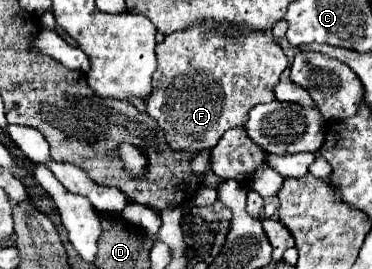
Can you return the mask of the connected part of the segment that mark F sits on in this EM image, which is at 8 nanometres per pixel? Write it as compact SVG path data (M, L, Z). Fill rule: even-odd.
M195 24L185 32L173 32L157 44L157 70L153 74L153 94L147 106L147 114L161 126L165 140L175 152L201 152L211 150L225 130L243 126L253 106L275 100L275 86L281 72L287 68L287 56L271 34L253 32L243 38L217 32L213 24Z

